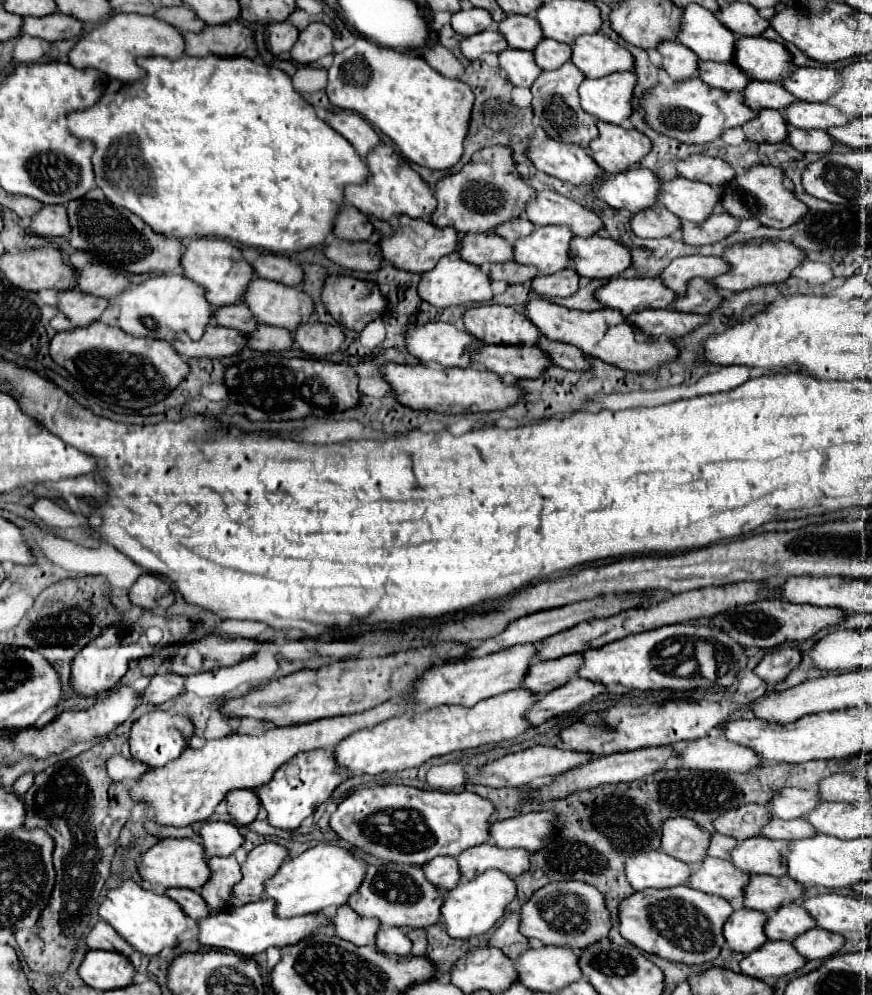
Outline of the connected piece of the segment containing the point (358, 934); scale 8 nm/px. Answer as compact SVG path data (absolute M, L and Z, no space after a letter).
M339 906L331 918L331 924L335 928L335 936L341 940L347 940L355 946L367 946L373 942L373 934L379 928L377 918L365 918L359 916L349 906Z

